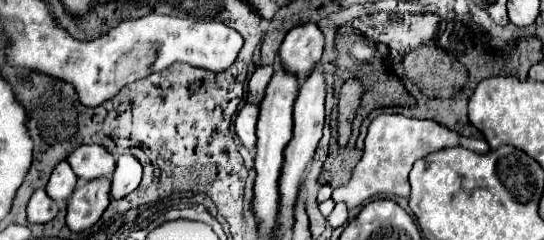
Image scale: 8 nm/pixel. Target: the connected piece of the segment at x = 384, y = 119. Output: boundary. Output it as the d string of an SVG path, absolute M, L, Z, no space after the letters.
M379 115L371 121L369 133L365 137L365 149L363 157L353 169L353 177L347 185L333 191L333 201L343 201L349 209L355 209L363 205L367 199L377 195L387 197L409 197L409 171L413 163L433 151L439 151L443 147L467 147L475 153L487 153L489 145L485 139L475 137L463 137L461 133L447 129L445 125L439 125L435 121L427 119L415 119L405 115Z

